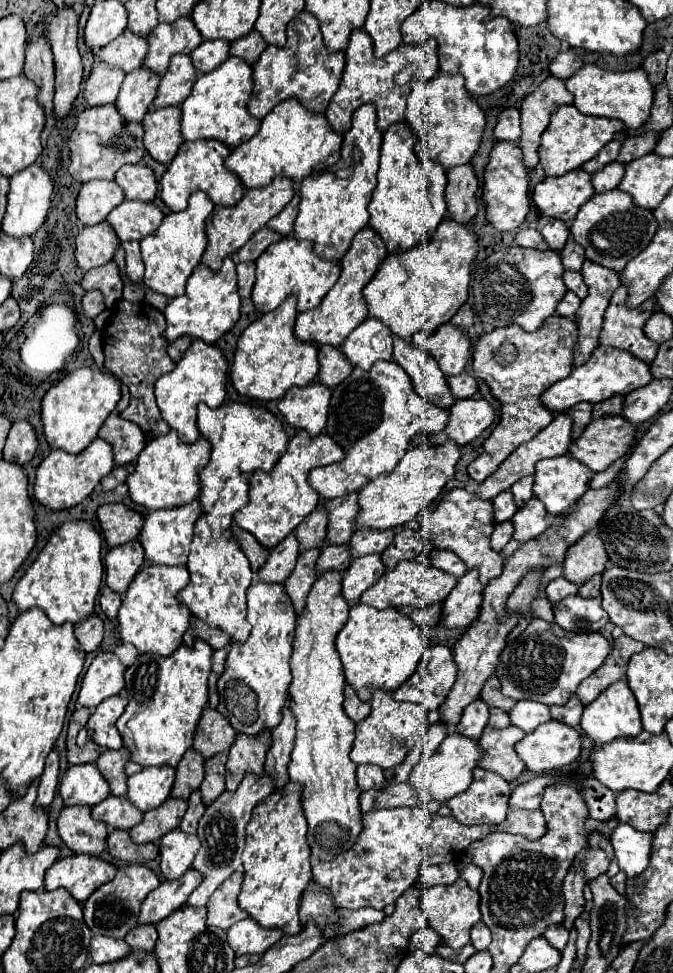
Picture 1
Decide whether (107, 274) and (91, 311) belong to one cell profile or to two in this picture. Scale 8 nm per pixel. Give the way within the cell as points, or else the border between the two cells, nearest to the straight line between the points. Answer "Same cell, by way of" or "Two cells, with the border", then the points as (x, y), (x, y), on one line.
Two cells, with the border (85, 291), (91, 291), (92, 289), (100, 290), (101, 294), (104, 294), (105, 304), (107, 308)

